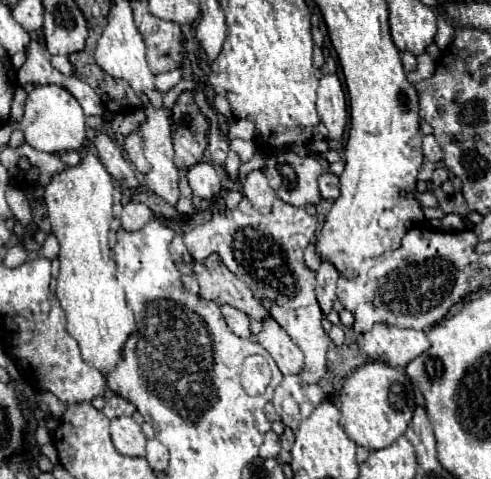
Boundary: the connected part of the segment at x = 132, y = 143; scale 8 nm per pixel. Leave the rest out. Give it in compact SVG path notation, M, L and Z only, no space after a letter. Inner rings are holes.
M130 134L124 142L124 150L128 154L128 160L138 168L138 172L146 174L148 172L148 162L142 152L142 138L138 134Z

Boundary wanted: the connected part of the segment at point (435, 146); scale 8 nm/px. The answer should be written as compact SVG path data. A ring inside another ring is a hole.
M424 136L424 158L428 162L440 162L442 160L442 148L434 136Z

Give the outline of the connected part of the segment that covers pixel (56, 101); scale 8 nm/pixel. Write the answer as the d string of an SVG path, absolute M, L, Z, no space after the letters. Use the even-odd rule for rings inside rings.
M34 86L28 92L26 108L24 108L24 118L16 124L26 136L26 142L40 150L40 152L52 152L52 154L62 154L70 150L80 150L86 140L86 126L84 126L84 112L78 104L78 100L64 90L62 86Z

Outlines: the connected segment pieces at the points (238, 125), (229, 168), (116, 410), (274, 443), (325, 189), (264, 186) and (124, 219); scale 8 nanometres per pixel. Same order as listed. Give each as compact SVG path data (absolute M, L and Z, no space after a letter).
M236 120L236 122L230 126L228 138L230 138L230 140L234 140L234 138L254 140L254 124L252 124L250 120Z
M232 150L228 152L224 168L226 168L226 174L228 174L228 178L230 178L230 180L236 180L236 178L238 178L238 168L240 168L240 158L238 158L238 154L236 154L236 152L232 152Z
M112 396L110 400L106 400L106 406L102 410L108 418L118 418L118 416L132 416L136 412L134 404L124 400L122 396Z
M270 430L260 446L260 458L266 460L266 458L278 458L280 454L280 438Z
M324 172L324 174L320 176L320 192L322 192L322 198L324 198L324 200L336 200L338 194L340 194L338 186L340 186L338 176L334 176L334 174L330 174L330 172Z
M254 170L246 176L242 192L252 202L252 206L256 210L260 210L262 214L268 214L272 210L272 204L276 200L276 192L268 186L268 180L260 170Z
M128 202L122 210L122 216L120 216L120 222L122 222L122 228L128 230L128 232L136 232L136 230L142 230L148 220L152 220L152 210L142 204L142 202Z

